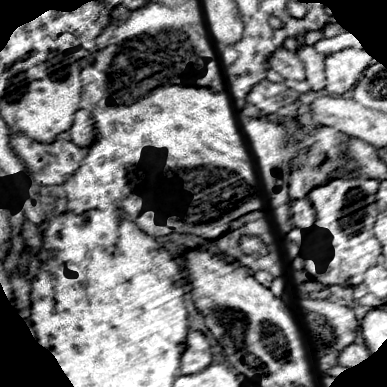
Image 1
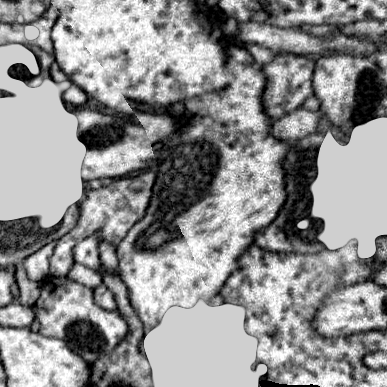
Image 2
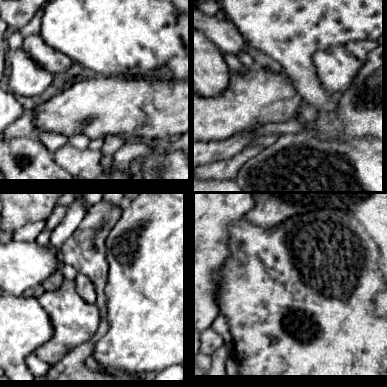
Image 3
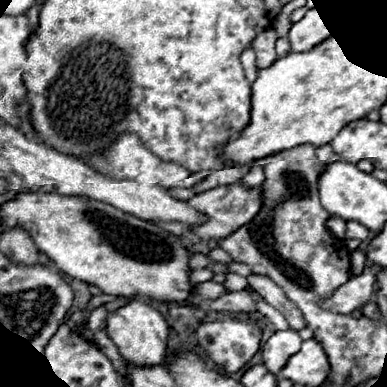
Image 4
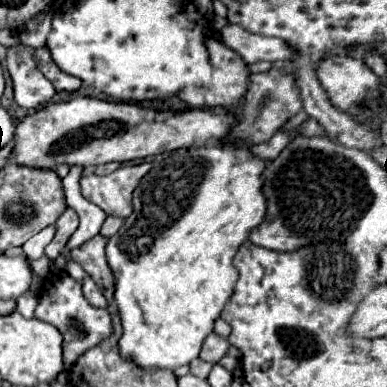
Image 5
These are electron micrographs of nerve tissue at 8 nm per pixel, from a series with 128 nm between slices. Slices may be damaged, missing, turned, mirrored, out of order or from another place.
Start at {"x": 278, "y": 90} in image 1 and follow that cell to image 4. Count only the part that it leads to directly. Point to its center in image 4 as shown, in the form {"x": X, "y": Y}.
{"x": 263, "y": 43}

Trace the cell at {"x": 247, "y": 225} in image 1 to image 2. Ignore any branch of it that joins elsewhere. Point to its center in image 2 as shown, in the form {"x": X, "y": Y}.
{"x": 111, "y": 213}

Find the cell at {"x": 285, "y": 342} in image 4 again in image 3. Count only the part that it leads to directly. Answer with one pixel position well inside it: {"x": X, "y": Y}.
{"x": 29, "y": 78}

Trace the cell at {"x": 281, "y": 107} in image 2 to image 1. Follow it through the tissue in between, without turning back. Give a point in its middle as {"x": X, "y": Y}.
{"x": 49, "y": 163}

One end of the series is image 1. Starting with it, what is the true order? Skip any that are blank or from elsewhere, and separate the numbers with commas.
1, 2, 5, 3, 4

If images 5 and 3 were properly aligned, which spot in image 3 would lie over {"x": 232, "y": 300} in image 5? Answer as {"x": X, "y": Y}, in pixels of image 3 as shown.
{"x": 233, "y": 288}

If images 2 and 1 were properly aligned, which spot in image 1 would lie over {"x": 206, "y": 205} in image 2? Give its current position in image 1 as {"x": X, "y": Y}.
{"x": 217, "y": 160}

